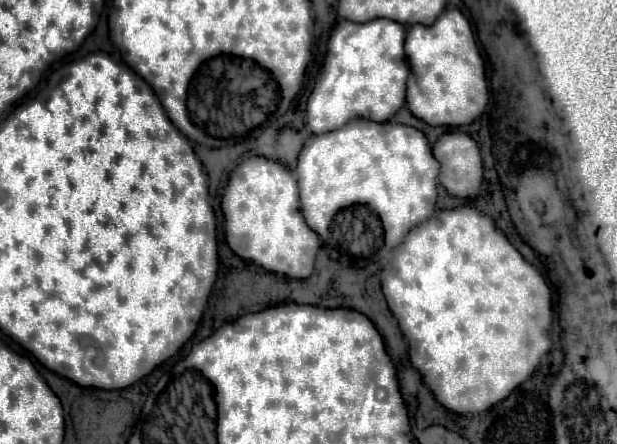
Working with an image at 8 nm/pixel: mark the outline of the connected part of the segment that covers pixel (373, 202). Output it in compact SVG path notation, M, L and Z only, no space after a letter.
M360 118L352 120L346 126L332 130L328 134L310 136L298 156L296 178L298 178L298 188L300 188L300 204L302 204L304 220L310 228L314 228L314 232L318 232L323 243L327 243L331 237L328 226L332 218L336 216L336 212L356 206L356 204L364 204L372 212L378 214L384 226L386 246L396 248L404 240L408 230L412 230L412 226L418 226L432 216L434 204L436 204L438 170L440 170L440 164L434 160L430 144L420 130L412 126L392 124L392 122L378 124L378 122L360 120Z

